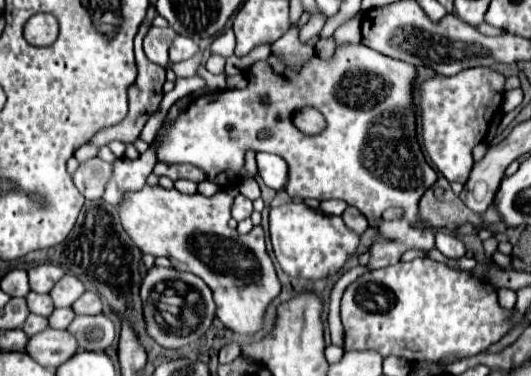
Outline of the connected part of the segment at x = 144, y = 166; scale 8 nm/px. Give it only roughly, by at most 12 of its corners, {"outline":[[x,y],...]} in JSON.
{"outline":[[158,140],[136,160],[116,158],[102,200],[118,206],[122,194],[146,184],[156,166]]}

